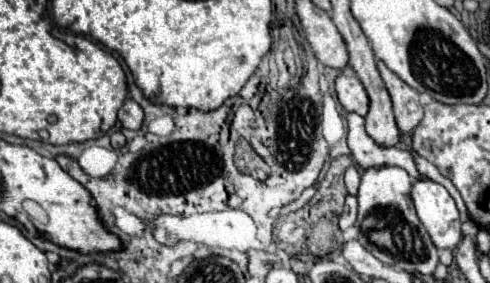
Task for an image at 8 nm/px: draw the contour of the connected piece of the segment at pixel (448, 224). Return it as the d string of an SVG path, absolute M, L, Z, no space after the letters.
M416 180L412 200L420 222L426 226L436 248L454 250L462 240L458 208L448 190L432 180Z

